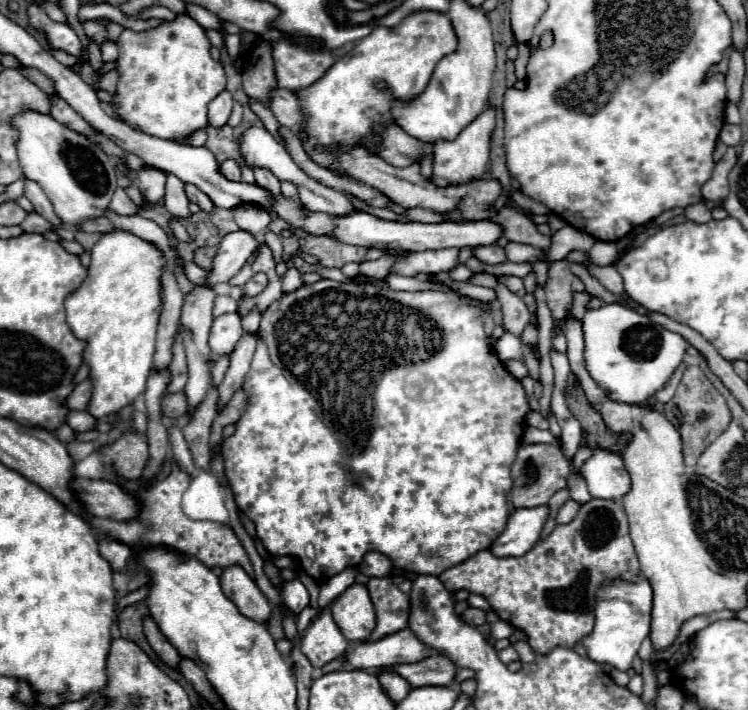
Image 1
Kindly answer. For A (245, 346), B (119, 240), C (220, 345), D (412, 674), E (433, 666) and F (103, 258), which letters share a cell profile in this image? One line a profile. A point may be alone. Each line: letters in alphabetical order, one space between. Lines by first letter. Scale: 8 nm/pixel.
A
B F
C
D E

